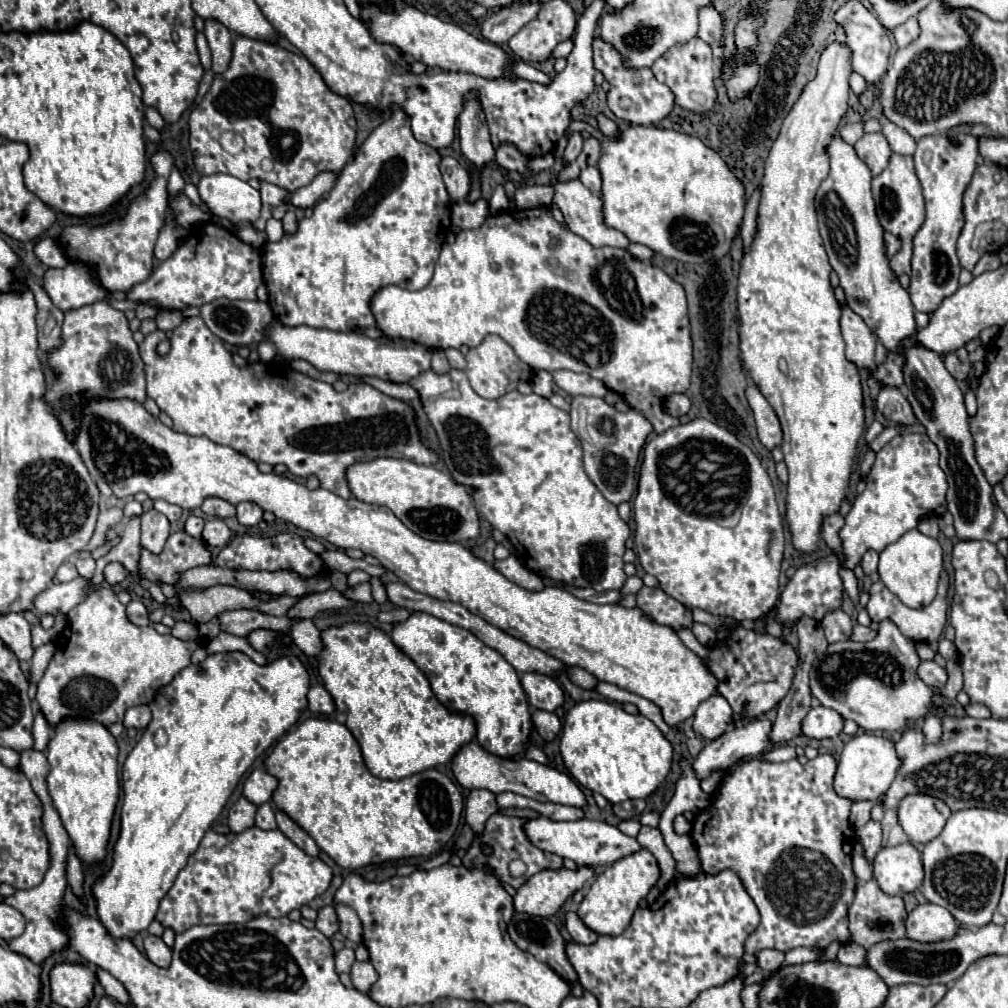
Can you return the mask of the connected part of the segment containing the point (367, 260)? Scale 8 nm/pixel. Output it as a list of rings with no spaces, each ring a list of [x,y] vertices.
[[[394,107],[392,115],[368,135],[368,139],[362,143],[362,147],[358,149],[354,159],[348,161],[346,167],[340,171],[340,175],[336,179],[336,185],[332,187],[328,197],[320,199],[314,205],[312,217],[300,219],[296,233],[286,233],[280,241],[276,241],[276,243],[266,241],[262,245],[262,249],[260,249],[262,273],[264,273],[264,283],[268,287],[268,305],[270,305],[272,313],[274,313],[274,317],[282,325],[288,325],[288,327],[310,325],[310,327],[322,327],[322,329],[334,329],[334,331],[360,331],[362,333],[364,329],[376,325],[376,319],[374,319],[374,315],[370,311],[370,299],[378,289],[386,287],[386,285],[398,285],[398,287],[404,287],[404,289],[410,289],[410,291],[424,289],[432,279],[434,265],[438,261],[440,249],[442,249],[442,245],[444,245],[444,241],[446,241],[446,237],[450,233],[450,225],[452,225],[450,223],[452,203],[448,199],[448,191],[446,191],[446,185],[444,185],[444,179],[442,179],[442,173],[440,173],[440,161],[442,161],[442,157],[434,147],[416,141],[414,133],[410,129],[408,115],[404,113],[404,109]]]

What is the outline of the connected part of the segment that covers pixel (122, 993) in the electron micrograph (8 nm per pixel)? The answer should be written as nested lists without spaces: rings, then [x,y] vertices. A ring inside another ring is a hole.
[[[98,969],[98,981],[100,981],[100,985],[106,989],[106,995],[108,995],[108,997],[116,999],[116,1001],[122,1003],[122,1005],[130,1005],[130,1003],[132,1003],[128,991],[124,989],[124,985],[122,985],[116,977],[112,977],[108,971]]]

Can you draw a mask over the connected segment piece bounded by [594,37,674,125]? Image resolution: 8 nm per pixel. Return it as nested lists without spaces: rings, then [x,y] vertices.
[[[600,37],[594,39],[594,67],[602,71],[604,79],[610,83],[608,107],[618,119],[630,121],[634,125],[654,125],[672,111],[672,105],[674,105],[672,91],[666,85],[658,83],[650,69],[632,71],[622,67],[622,57],[614,51],[612,45],[604,43]]]

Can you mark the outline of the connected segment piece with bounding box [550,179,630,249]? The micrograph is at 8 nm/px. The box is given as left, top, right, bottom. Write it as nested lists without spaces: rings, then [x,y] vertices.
[[[572,179],[572,181],[556,181],[554,183],[554,197],[552,197],[552,205],[550,207],[556,207],[562,211],[564,219],[566,219],[566,225],[572,233],[580,235],[582,239],[586,239],[590,245],[594,247],[620,247],[620,249],[626,249],[630,245],[630,241],[624,237],[624,233],[616,231],[616,229],[610,229],[602,223],[602,199],[598,195],[594,195],[588,187],[584,187],[578,179]]]

